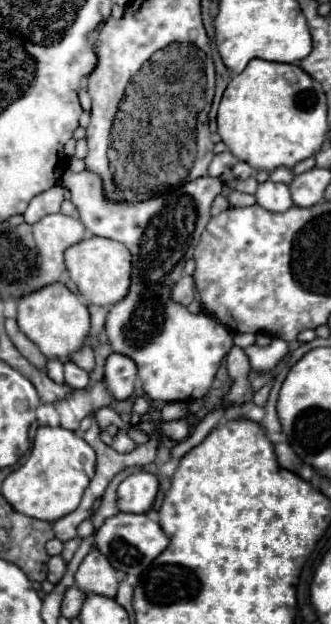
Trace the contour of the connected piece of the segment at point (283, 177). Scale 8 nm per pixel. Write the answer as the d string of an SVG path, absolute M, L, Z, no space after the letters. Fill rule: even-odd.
M282 166L282 168L276 168L276 170L270 174L270 180L272 180L272 182L290 184L290 182L294 180L294 176L296 176L296 174L294 174L290 168L284 168L284 166Z

